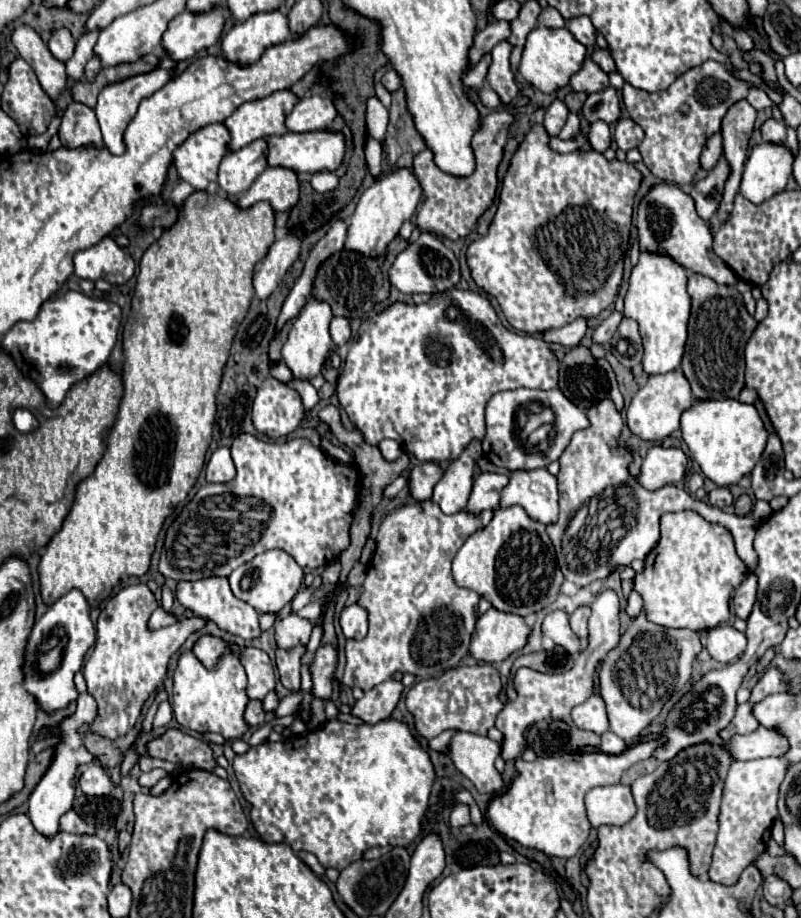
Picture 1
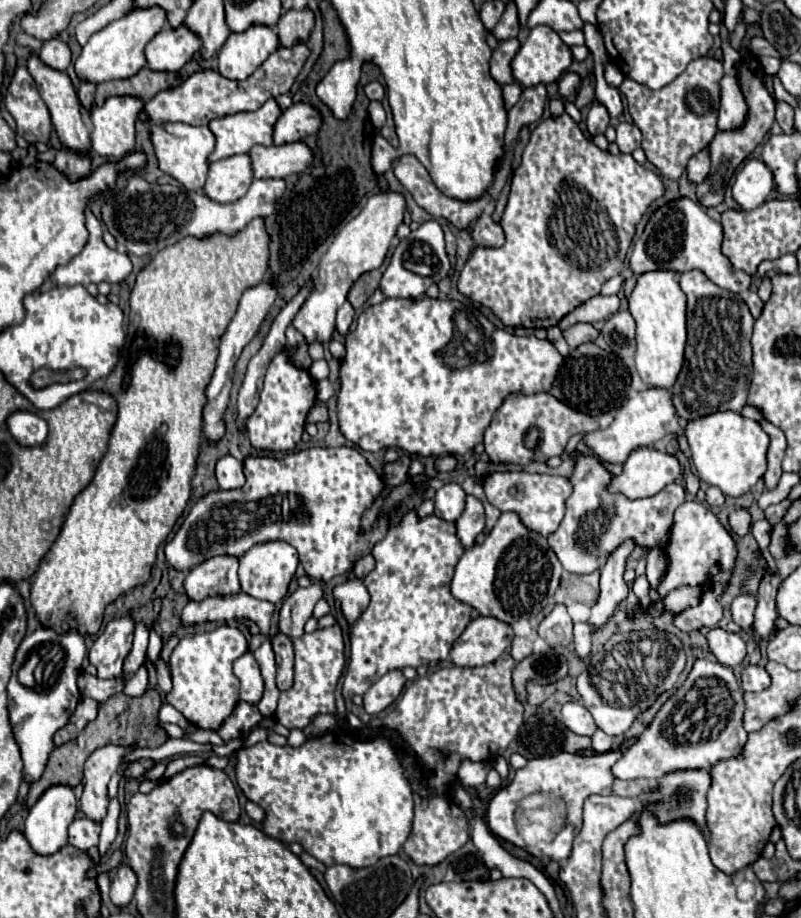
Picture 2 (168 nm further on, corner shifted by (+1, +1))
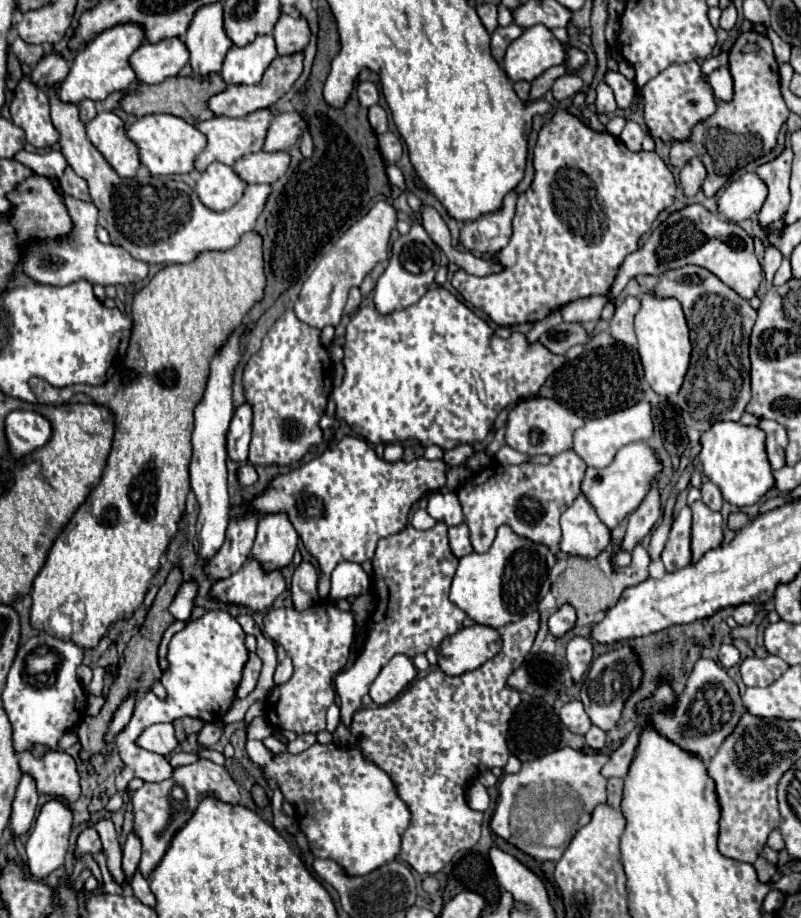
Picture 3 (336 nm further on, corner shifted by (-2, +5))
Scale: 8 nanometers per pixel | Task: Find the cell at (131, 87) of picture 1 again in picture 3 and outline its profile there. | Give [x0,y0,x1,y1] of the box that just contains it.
[87,112,139,178]

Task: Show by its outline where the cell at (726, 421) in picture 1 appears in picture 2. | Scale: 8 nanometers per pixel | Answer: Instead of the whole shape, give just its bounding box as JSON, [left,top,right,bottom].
[686,412,768,496]

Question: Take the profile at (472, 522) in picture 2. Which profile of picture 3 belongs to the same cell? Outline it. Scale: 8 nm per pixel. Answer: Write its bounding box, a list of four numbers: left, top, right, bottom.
[449,522,473,558]

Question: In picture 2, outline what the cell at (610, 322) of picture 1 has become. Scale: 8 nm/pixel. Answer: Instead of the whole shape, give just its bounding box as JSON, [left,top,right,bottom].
[562,324,598,350]

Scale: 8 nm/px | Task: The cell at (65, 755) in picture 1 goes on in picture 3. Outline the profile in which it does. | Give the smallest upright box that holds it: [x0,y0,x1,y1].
[27,798,73,878]

